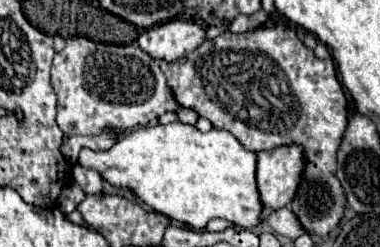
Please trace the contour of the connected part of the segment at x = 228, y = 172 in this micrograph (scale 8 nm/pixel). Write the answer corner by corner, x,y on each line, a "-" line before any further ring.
181,121
169,125
155,125
155,127
139,127
133,129
127,137
115,143
109,151
95,153
91,149
81,149
79,163
83,167
95,169
115,187
129,187
135,195
145,201
151,209
185,223
193,229
205,229
211,219
227,219
235,227
253,229
263,219
263,201
257,189
255,171
257,171
257,153
247,151
229,131
225,129
211,129
209,133
201,133
193,125
185,125

